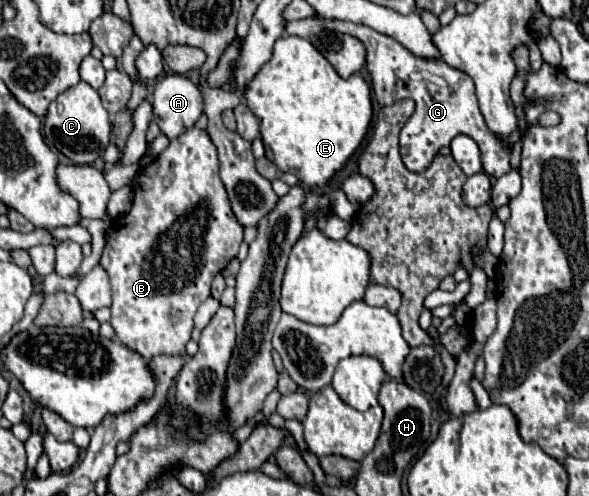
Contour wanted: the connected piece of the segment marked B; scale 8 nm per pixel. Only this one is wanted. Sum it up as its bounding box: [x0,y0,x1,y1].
[101,126,243,360]

